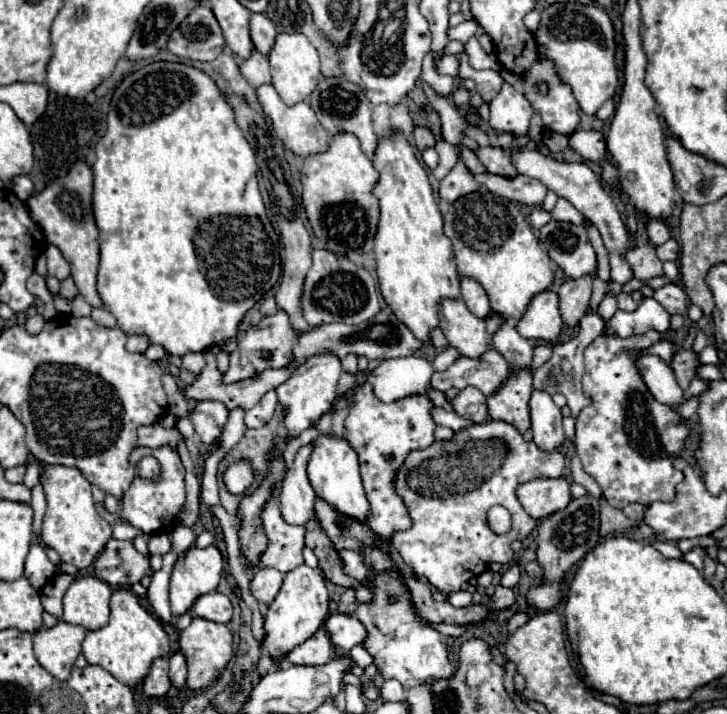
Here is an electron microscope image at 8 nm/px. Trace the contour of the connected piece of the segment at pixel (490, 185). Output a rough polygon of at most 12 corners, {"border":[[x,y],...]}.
{"border":[[474,173],[480,187],[510,201],[540,205],[546,187],[526,175]]}

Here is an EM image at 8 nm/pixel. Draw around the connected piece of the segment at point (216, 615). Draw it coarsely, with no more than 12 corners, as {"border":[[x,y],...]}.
{"border":[[214,591],[198,597],[192,611],[198,617],[228,623],[232,603]]}

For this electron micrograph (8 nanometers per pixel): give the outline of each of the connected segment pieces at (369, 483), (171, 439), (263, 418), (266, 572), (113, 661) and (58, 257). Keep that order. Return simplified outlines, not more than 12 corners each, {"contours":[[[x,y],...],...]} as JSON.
{"contours":[[[352,397],[344,439],[358,453],[380,537],[410,527],[392,479],[412,449],[434,443],[432,403]],[[158,423],[138,429],[138,445],[170,445],[182,439],[178,429]],[[272,389],[256,407],[246,411],[248,427],[262,427],[272,419],[278,395]],[[258,569],[250,583],[258,603],[272,603],[284,575]],[[116,589],[82,653],[134,687],[170,653],[160,621]],[[48,245],[48,275],[62,281],[70,265],[56,245]]]}

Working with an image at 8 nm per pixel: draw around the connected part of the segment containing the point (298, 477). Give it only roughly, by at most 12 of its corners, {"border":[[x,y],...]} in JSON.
{"border":[[314,443],[302,445],[286,471],[280,511],[286,523],[314,517],[316,493],[306,465]]}

